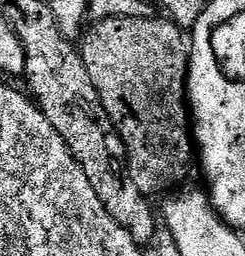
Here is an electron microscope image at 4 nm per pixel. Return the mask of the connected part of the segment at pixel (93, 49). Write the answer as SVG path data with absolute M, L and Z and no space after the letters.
M149 16L146 18L127 18L114 17L104 18L95 23L92 31L88 35L85 33L84 46L82 42L82 53L84 63L90 72L90 80L94 84L94 88L100 93L102 104L106 108L106 112L111 116L112 122L116 126L116 131L120 133L120 139L126 144L128 149L128 161L134 171L134 184L138 184L138 188L142 188L142 192L149 196L160 194L163 190L168 190L171 186L183 183L189 176L184 173L184 166L188 166L188 134L193 127L190 125L190 102L186 97L186 87L188 84L188 67L192 62L192 39L189 31L181 26L179 22L171 17L156 18L157 16Z

